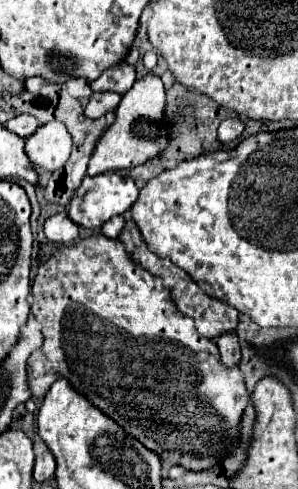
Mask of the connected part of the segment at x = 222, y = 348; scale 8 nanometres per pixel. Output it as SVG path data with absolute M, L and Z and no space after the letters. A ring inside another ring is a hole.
M228 333L222 335L218 341L218 351L220 351L220 359L224 367L236 367L240 363L240 345L238 345L238 337L236 333Z

